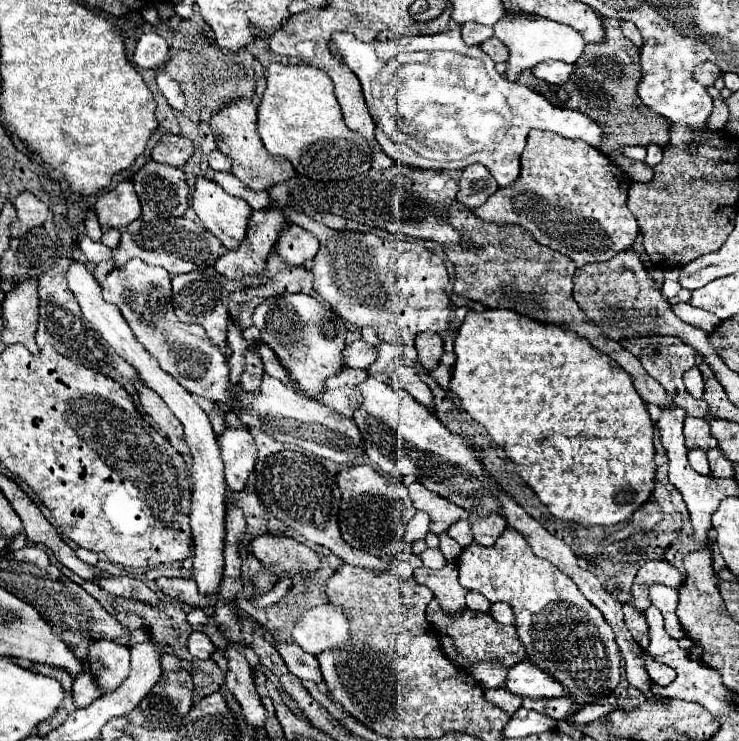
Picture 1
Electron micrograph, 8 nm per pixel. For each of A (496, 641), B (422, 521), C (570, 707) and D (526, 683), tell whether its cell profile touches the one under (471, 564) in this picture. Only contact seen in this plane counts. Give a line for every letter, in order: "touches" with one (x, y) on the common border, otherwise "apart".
A: touches (519, 640)
B: apart
C: touches (573, 700)
D: touches (548, 674)

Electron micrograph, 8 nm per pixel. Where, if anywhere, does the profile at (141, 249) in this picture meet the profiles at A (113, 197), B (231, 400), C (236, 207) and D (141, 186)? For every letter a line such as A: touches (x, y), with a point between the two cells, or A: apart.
A: touches (130, 223)
B: touches (146, 264)
C: touches (213, 235)
D: touches (152, 219)

